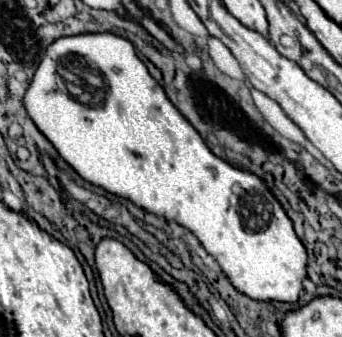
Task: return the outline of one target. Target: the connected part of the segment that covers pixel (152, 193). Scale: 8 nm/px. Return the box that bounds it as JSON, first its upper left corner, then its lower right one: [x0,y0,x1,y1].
[24,34,306,302]

